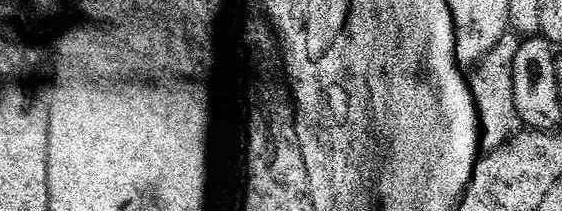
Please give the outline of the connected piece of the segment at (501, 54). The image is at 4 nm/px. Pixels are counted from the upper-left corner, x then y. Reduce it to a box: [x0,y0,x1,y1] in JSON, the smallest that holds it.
[466,32,522,150]

